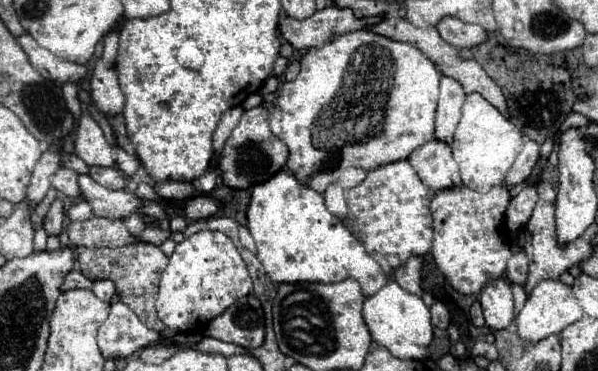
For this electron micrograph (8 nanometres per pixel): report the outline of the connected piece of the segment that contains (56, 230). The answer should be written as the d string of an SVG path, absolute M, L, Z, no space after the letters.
M56 198L56 200L50 204L50 210L48 210L46 220L44 220L44 230L46 230L46 234L48 234L48 236L60 234L62 222L64 222L64 202L62 202L60 198Z

